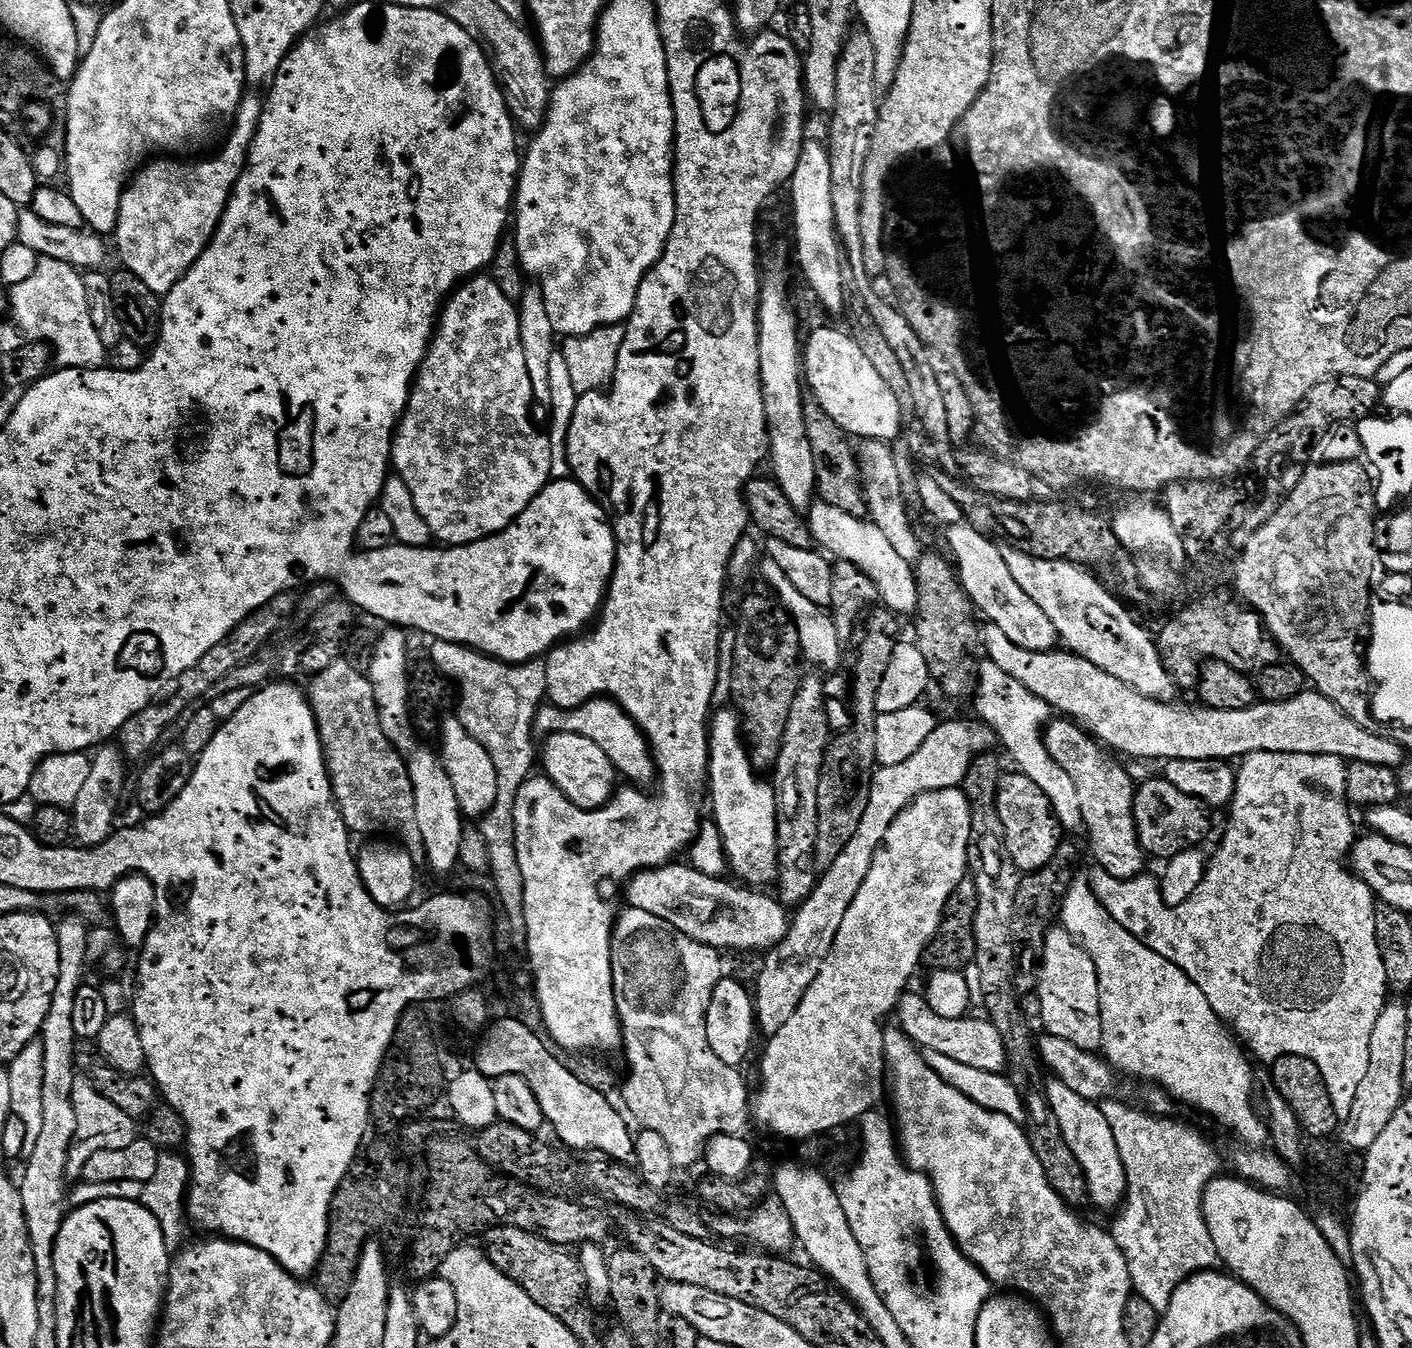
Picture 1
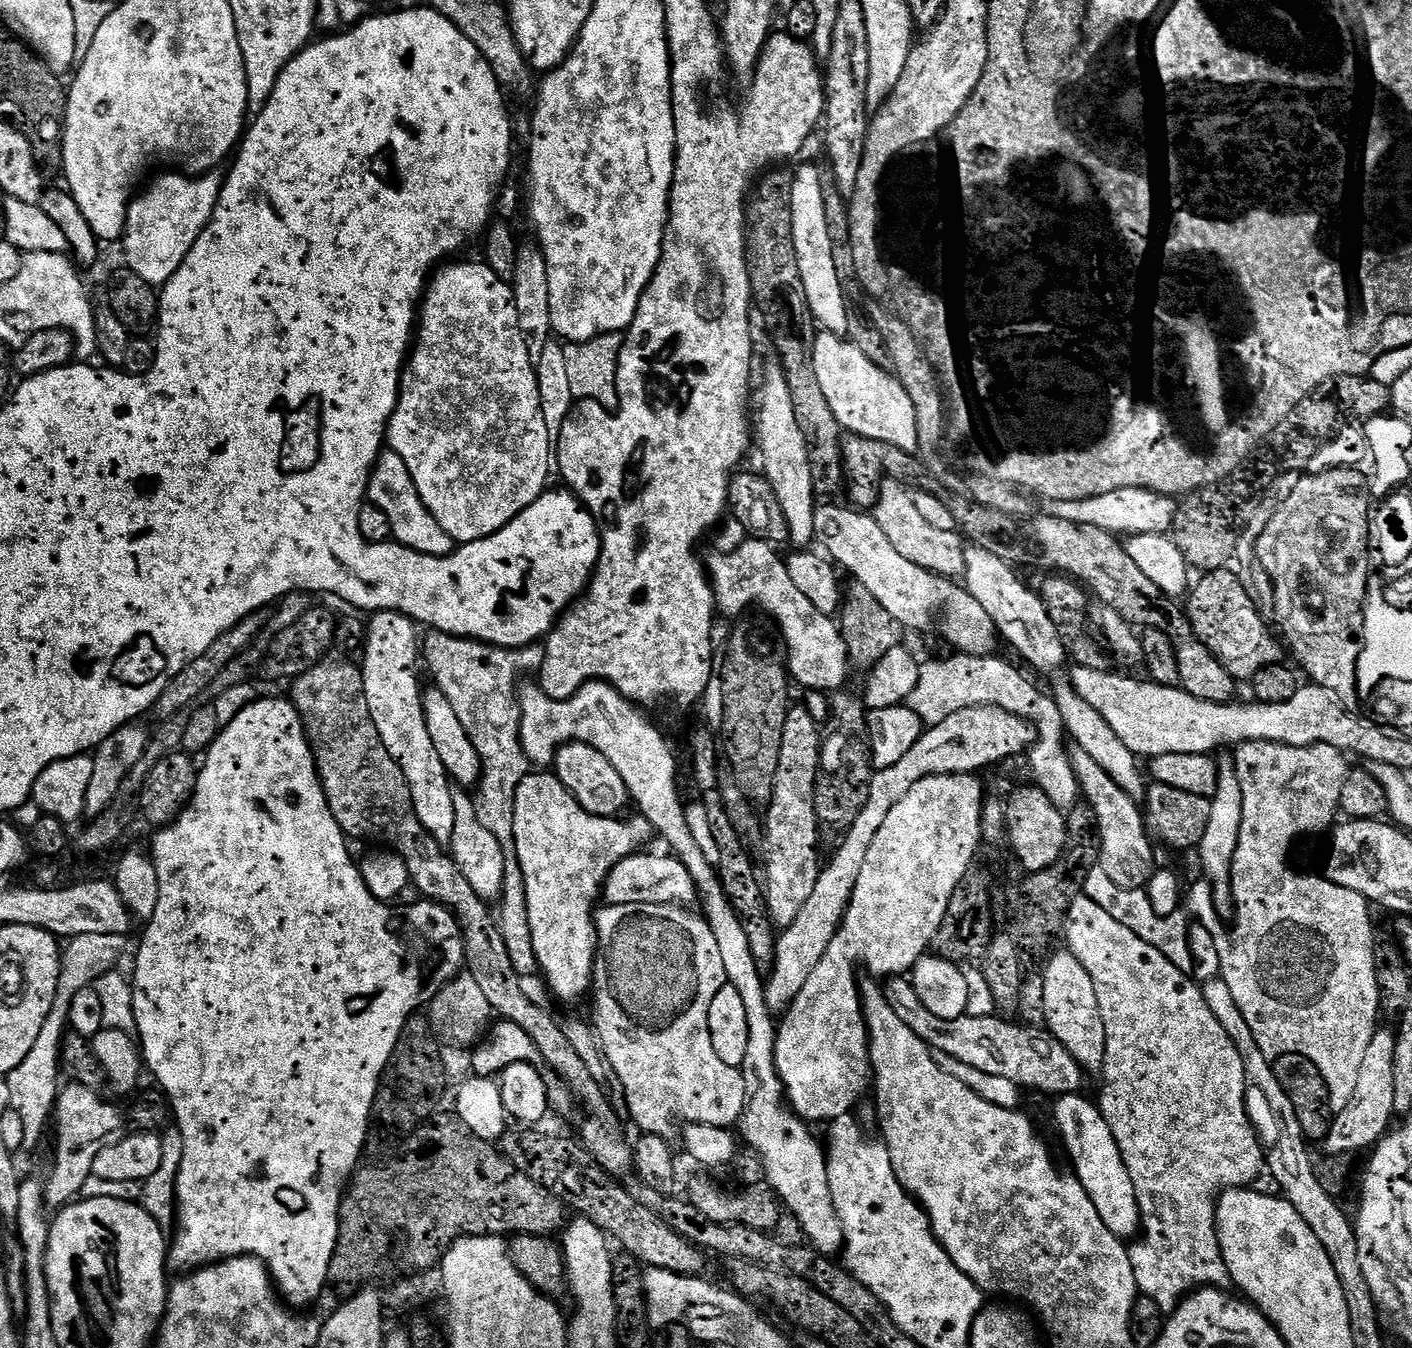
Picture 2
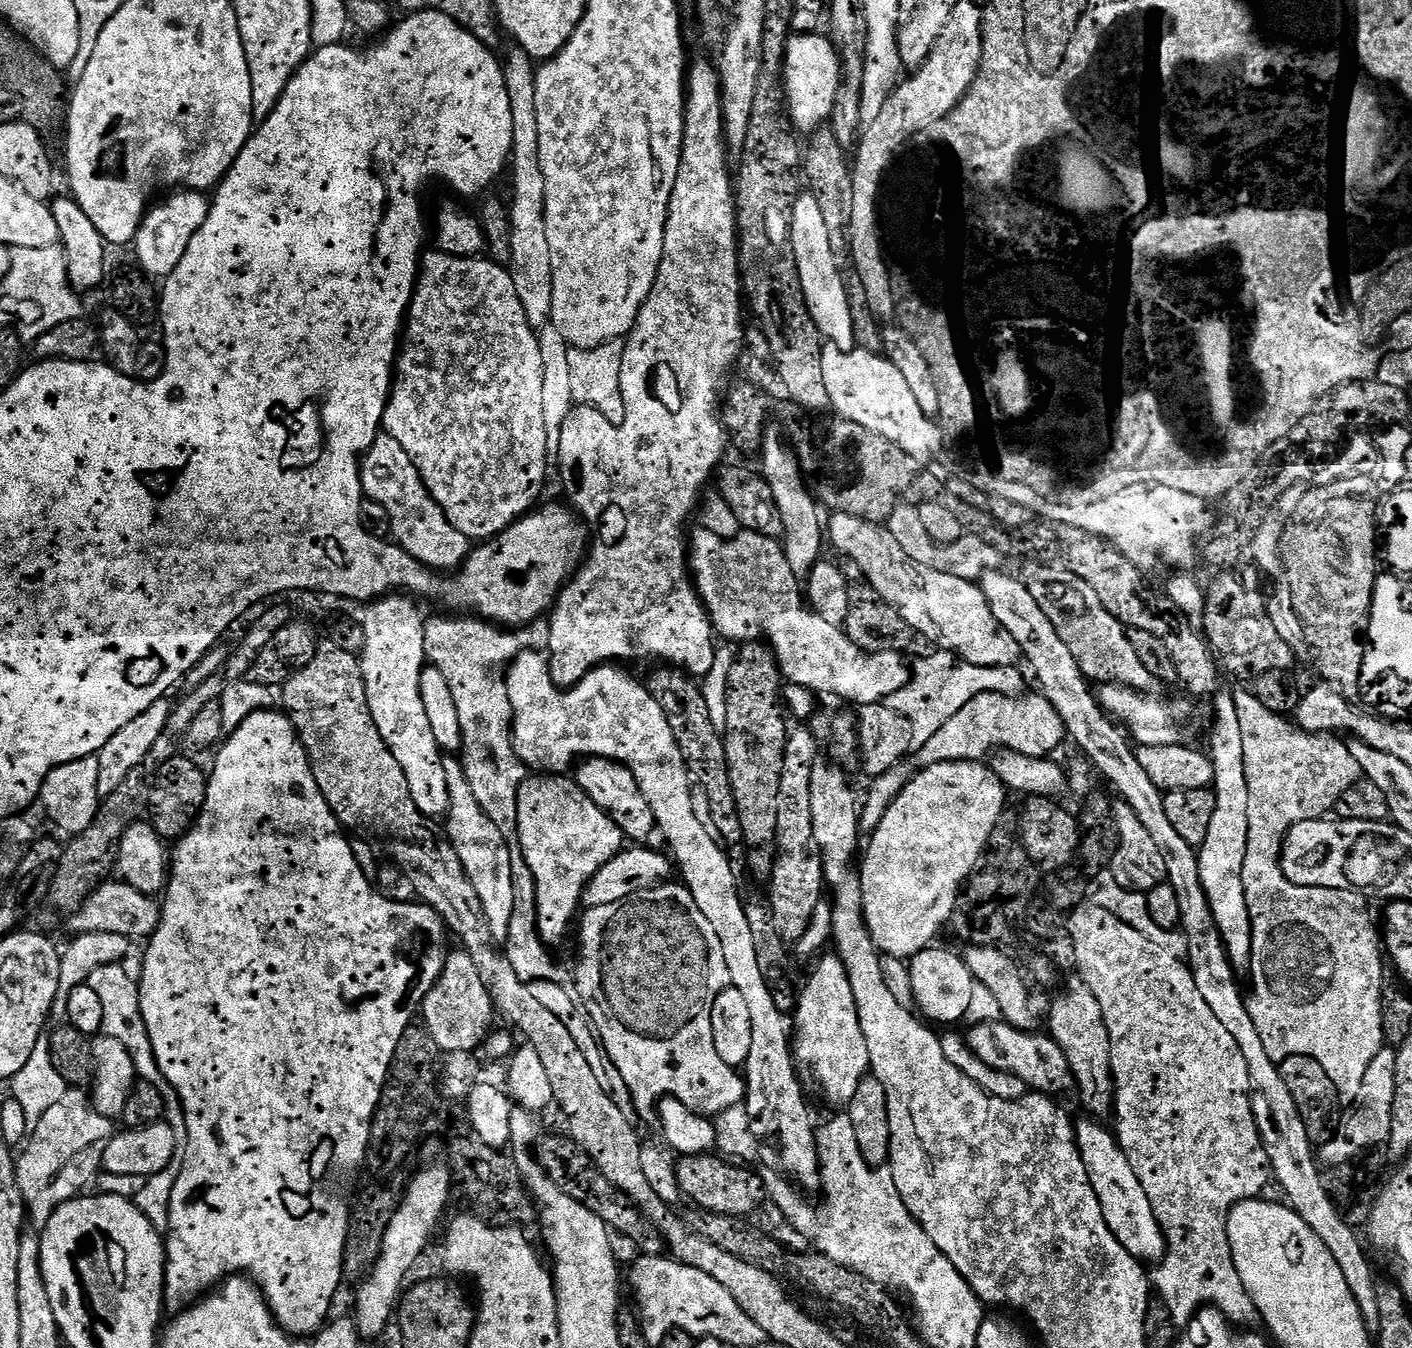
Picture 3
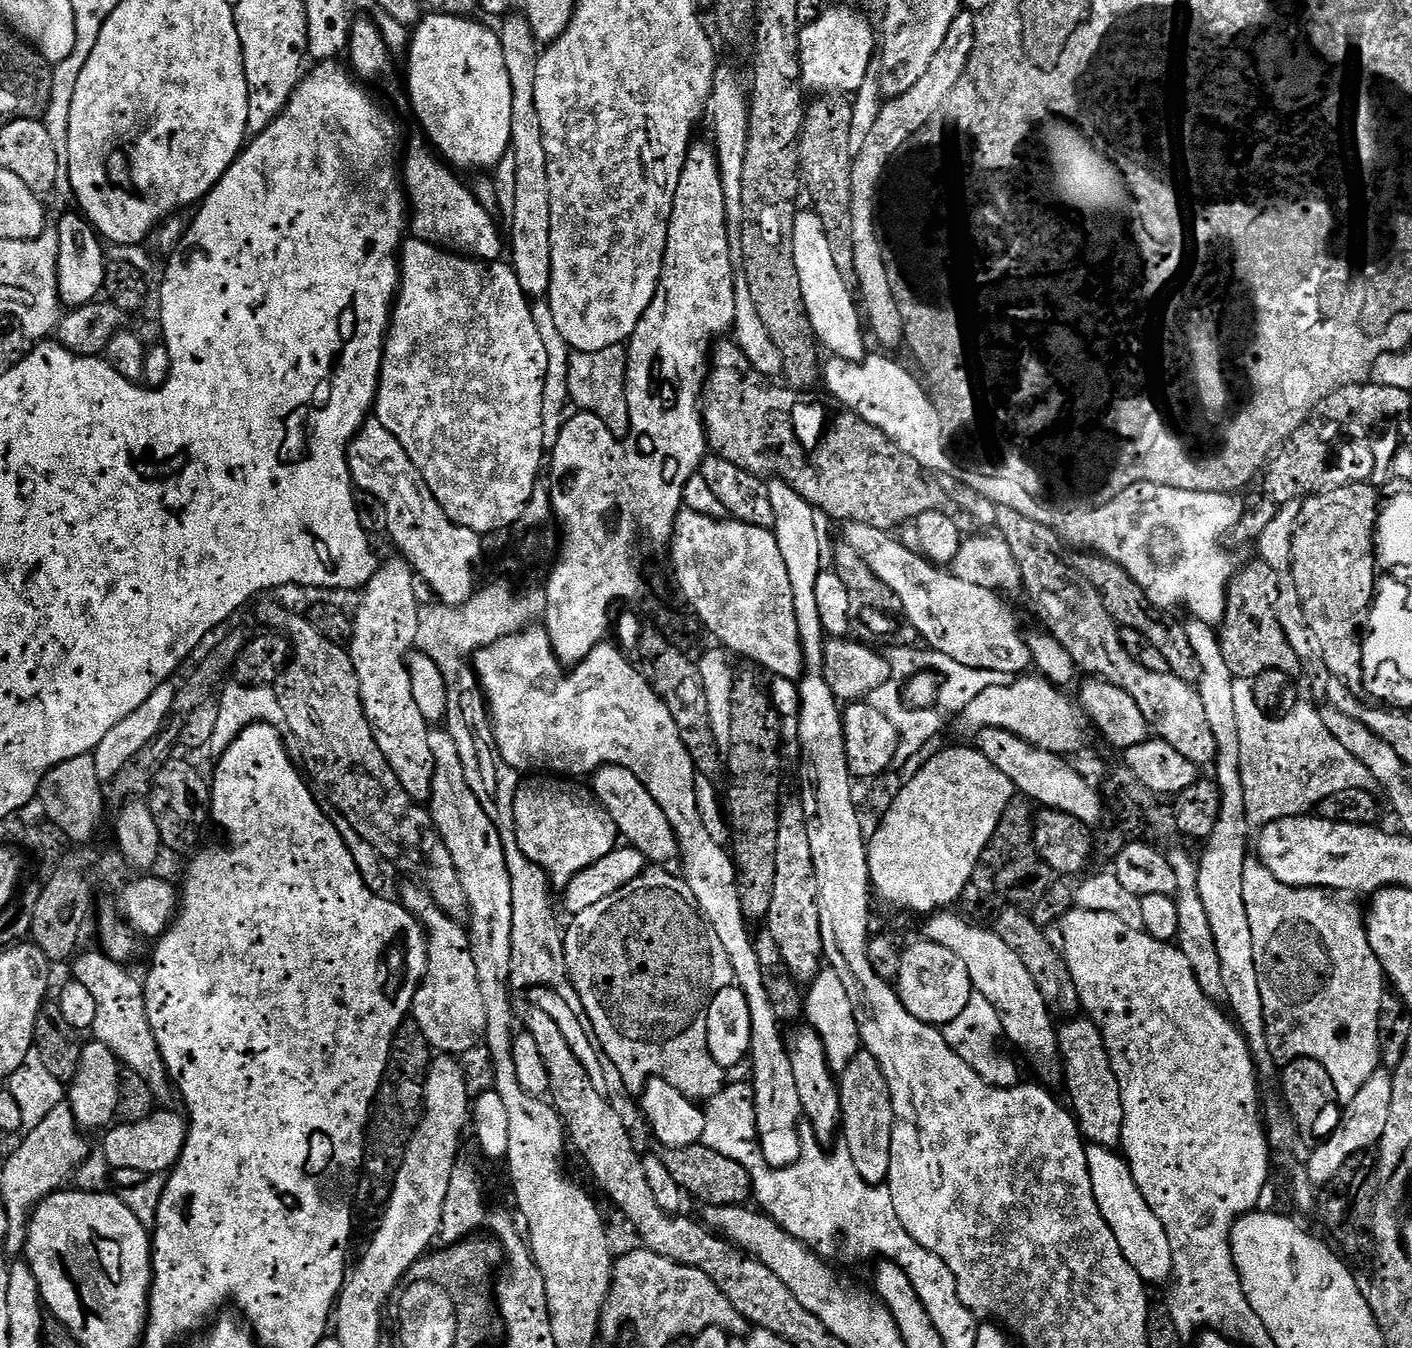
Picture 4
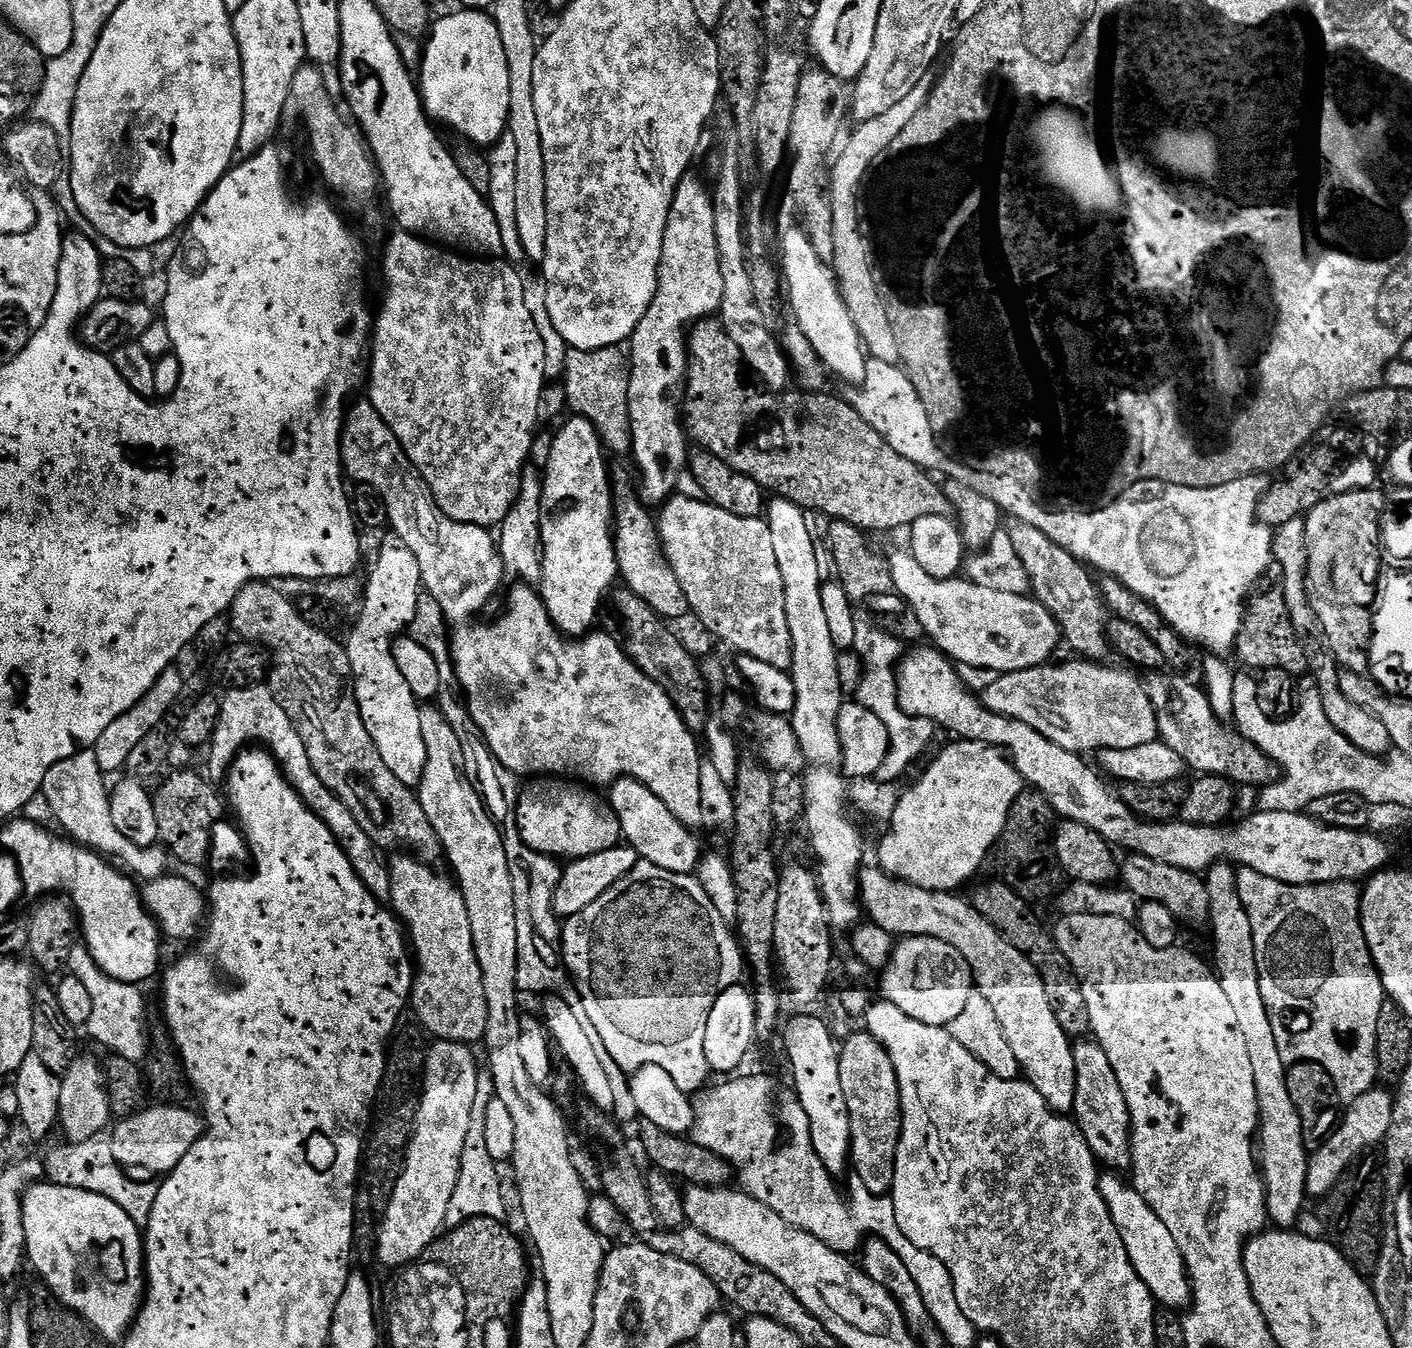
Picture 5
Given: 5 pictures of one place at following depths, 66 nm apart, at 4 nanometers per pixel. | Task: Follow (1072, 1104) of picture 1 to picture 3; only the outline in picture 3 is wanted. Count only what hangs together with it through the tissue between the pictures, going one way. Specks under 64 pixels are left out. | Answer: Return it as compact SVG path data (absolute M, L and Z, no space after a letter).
M1084 1118L1081 1124L1075 1125L1077 1150L1086 1168L1090 1186L1098 1198L1102 1208L1102 1218L1106 1226L1110 1226L1110 1234L1118 1238L1119 1244L1133 1257L1141 1262L1150 1264L1162 1260L1166 1253L1166 1242L1160 1224L1154 1218L1154 1212L1138 1176L1134 1174L1134 1166L1120 1149L1120 1143L1115 1135L1103 1128L1103 1123L1092 1118Z

